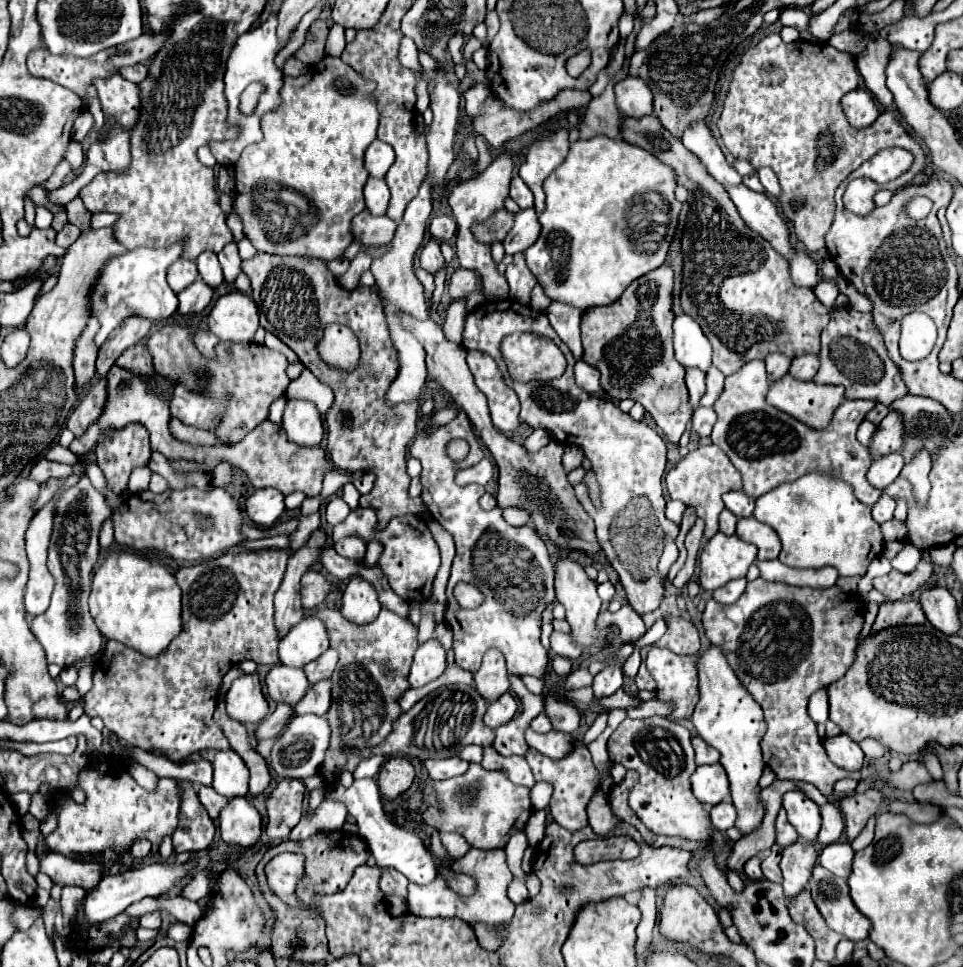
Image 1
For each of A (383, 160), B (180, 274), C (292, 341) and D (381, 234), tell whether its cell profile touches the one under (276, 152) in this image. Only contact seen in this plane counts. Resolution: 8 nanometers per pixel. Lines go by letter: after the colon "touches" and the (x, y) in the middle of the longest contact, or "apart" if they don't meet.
A: touches (364, 155)
B: apart
C: touches (293, 255)
D: touches (351, 222)

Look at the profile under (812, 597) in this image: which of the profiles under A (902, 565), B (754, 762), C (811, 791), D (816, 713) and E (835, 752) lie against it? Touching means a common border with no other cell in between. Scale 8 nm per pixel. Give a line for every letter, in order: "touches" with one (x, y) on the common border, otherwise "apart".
A: apart
B: touches (750, 694)
C: touches (814, 786)
D: touches (807, 705)
E: touches (834, 763)

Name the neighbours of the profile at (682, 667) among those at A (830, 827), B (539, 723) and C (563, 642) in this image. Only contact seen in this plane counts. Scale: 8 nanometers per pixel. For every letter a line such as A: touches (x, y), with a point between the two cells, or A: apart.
A: apart
B: apart
C: apart

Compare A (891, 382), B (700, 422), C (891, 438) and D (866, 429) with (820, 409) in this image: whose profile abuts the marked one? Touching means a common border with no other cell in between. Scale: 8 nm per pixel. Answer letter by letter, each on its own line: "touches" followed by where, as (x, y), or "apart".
A: touches (832, 384)
B: apart
C: apart
D: apart

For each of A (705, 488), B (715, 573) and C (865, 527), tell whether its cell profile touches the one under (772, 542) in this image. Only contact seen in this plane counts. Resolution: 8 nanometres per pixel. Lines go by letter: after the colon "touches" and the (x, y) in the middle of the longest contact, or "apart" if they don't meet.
A: apart
B: touches (748, 542)
C: touches (774, 530)

